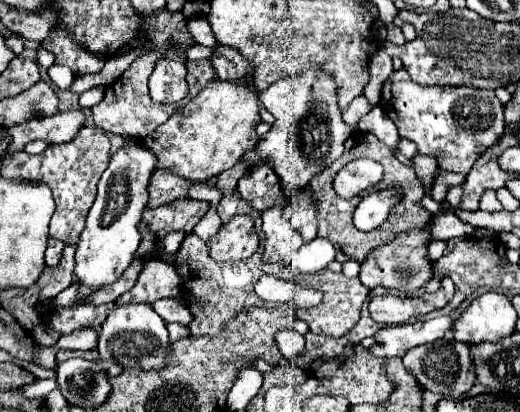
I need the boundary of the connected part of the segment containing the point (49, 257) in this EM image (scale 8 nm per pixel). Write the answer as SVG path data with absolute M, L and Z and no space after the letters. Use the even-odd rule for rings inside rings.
M50 238L46 254L44 254L46 264L48 266L56 266L60 262L60 258L62 258L62 250L64 250L64 244L60 240L56 240L56 238Z

